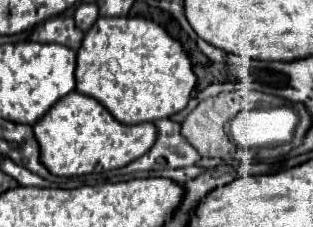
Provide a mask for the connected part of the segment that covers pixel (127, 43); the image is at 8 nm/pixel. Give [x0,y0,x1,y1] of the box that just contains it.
[75,16,197,124]

